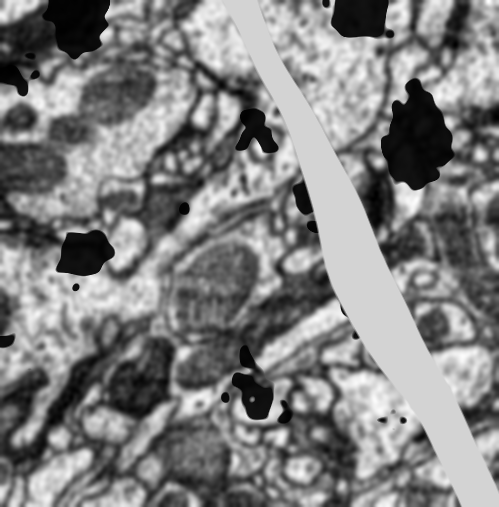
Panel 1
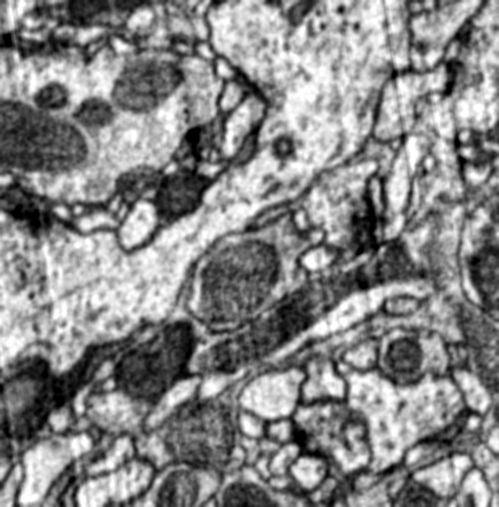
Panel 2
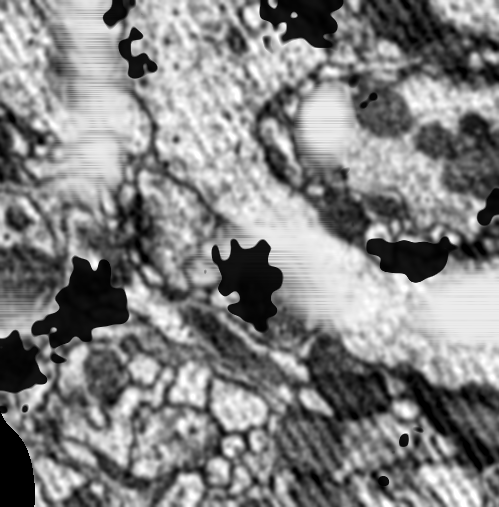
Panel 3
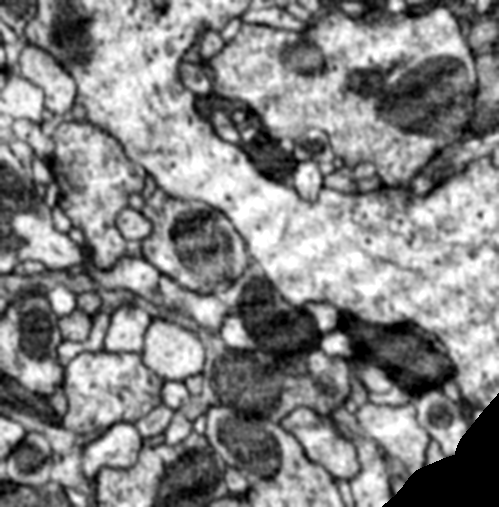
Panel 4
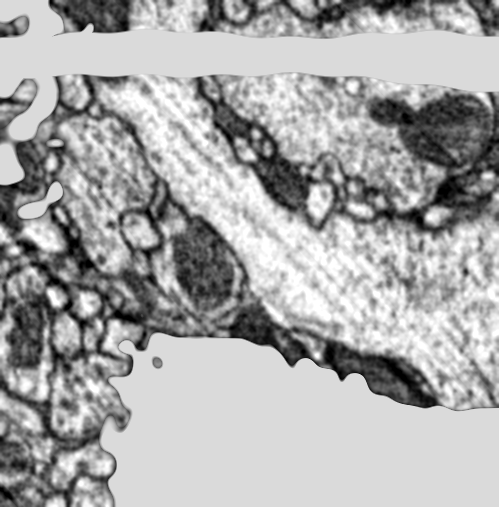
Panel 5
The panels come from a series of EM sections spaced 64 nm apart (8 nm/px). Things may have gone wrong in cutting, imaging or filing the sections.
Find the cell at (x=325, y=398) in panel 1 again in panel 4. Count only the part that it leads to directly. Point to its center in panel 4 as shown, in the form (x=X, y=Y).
(x=128, y=324)

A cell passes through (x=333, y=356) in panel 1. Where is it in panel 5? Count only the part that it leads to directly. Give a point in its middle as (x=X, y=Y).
(x=67, y=331)

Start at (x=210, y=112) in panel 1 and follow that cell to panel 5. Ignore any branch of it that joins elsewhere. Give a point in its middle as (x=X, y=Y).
(x=235, y=11)

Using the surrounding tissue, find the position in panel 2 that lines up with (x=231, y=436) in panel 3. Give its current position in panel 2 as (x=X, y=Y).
(x=274, y=421)

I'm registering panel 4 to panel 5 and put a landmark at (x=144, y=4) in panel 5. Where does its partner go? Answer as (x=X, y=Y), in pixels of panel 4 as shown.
(x=121, y=42)

